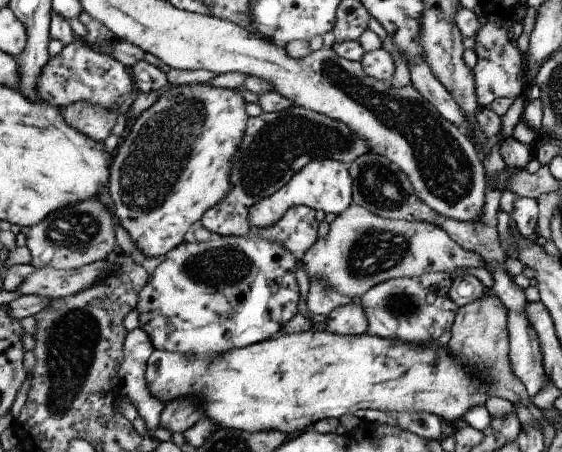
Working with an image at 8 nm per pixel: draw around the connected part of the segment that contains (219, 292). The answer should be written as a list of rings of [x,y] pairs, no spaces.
[[[211,233],[208,242],[182,242],[163,256],[162,262],[155,268],[153,274],[150,275],[148,284],[140,291],[139,299],[135,306],[135,309],[140,313],[139,328],[147,332],[156,349],[179,353],[193,353],[200,357],[218,352],[226,353],[230,349],[241,349],[248,345],[266,341],[270,336],[274,336],[276,332],[280,332],[282,327],[287,322],[290,322],[290,318],[298,313],[298,300],[300,300],[301,295],[298,289],[298,282],[295,278],[295,271],[299,263],[286,247],[277,242],[270,243],[260,239],[255,233],[248,237],[237,237],[236,235],[224,236]]]

